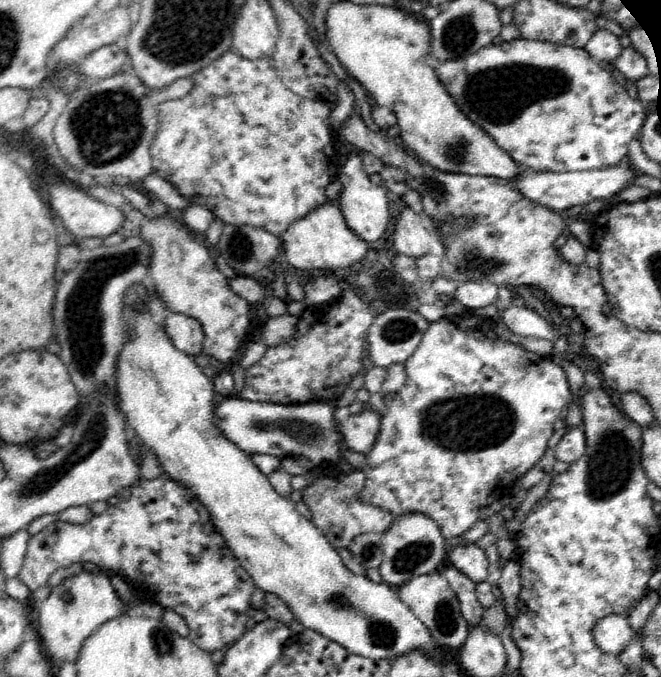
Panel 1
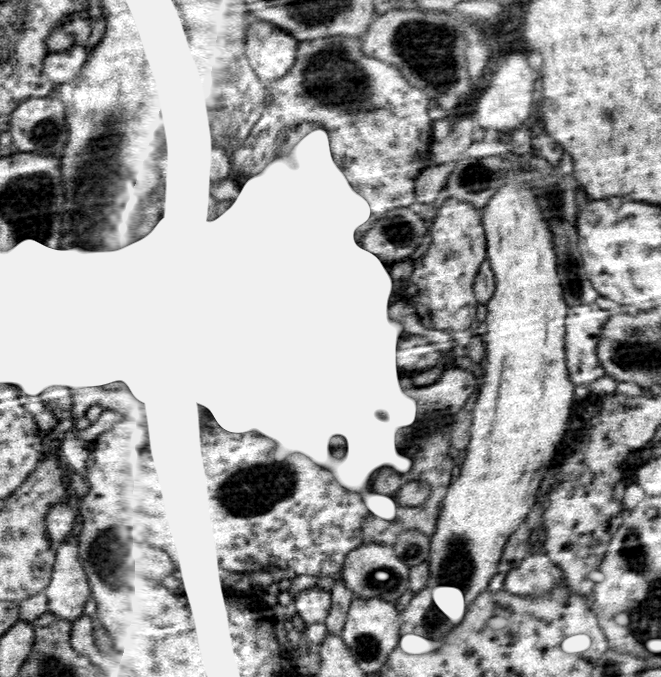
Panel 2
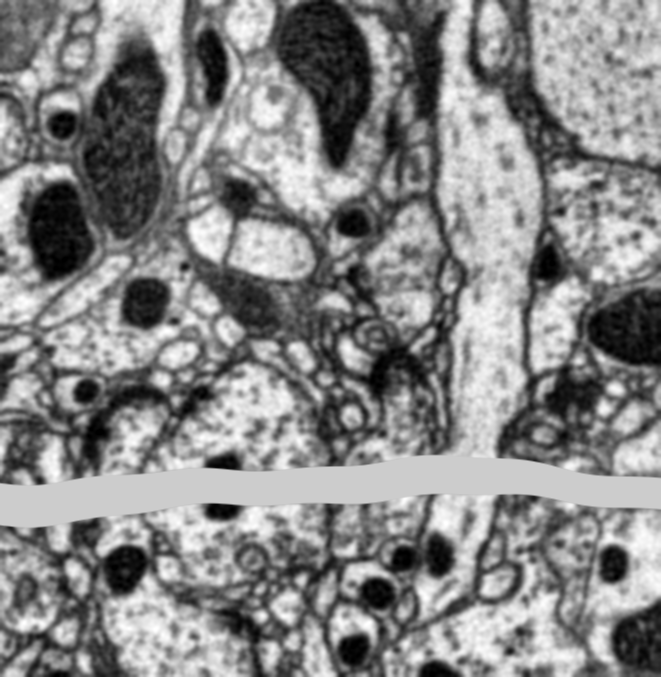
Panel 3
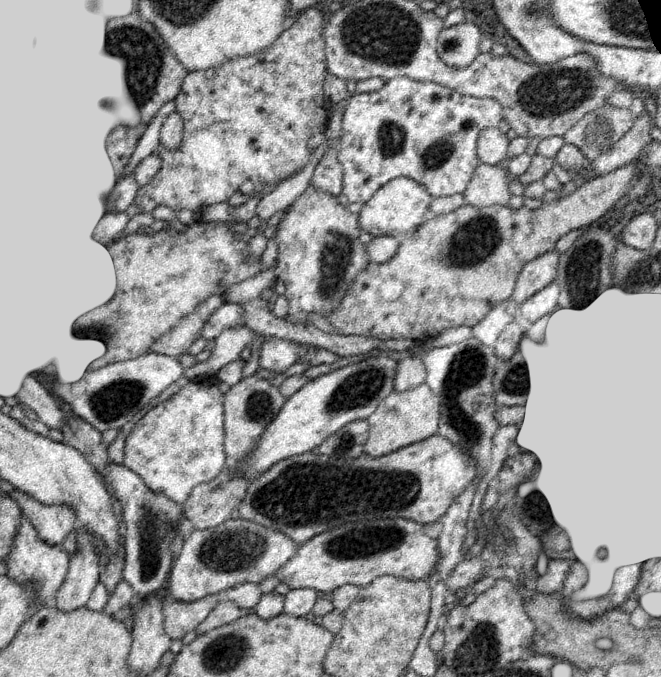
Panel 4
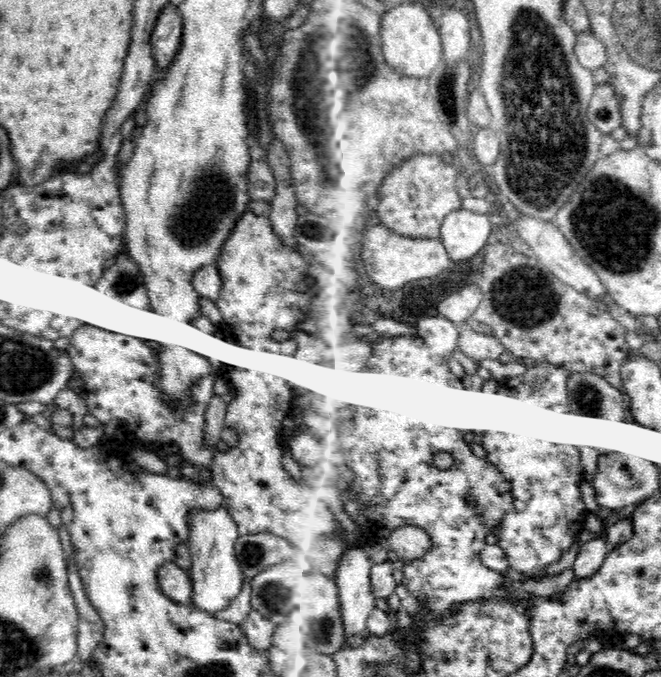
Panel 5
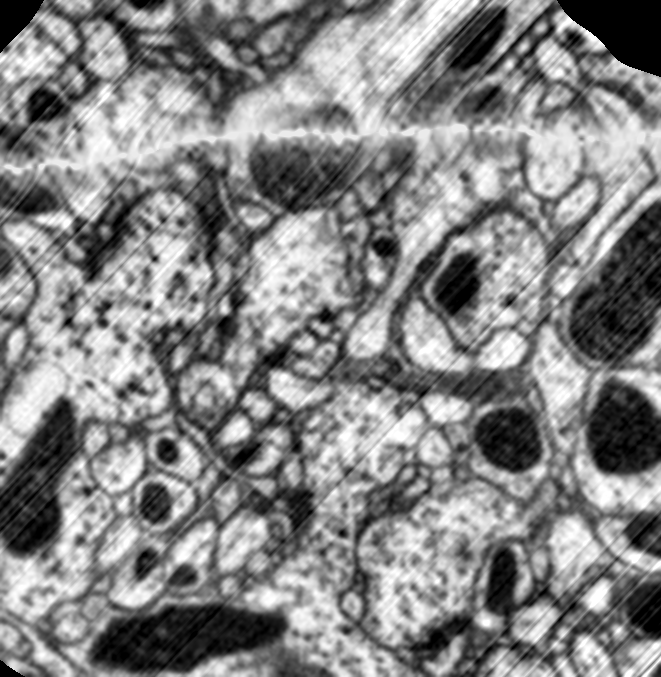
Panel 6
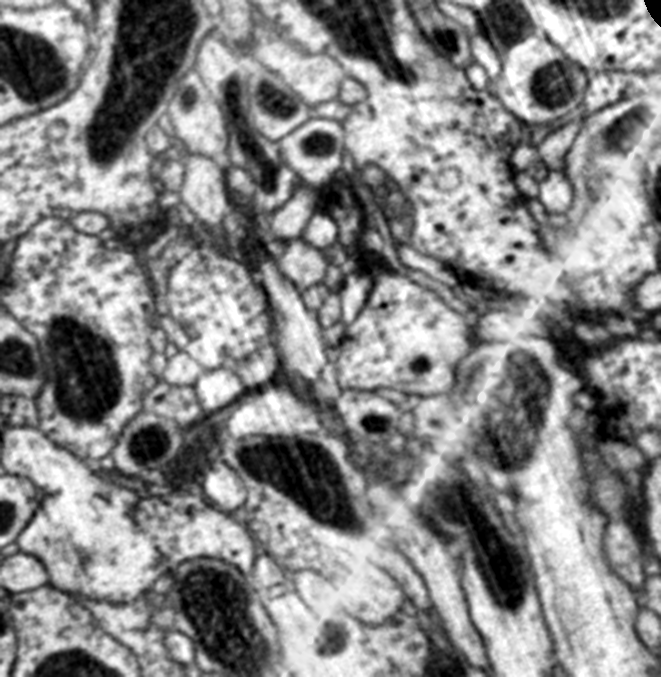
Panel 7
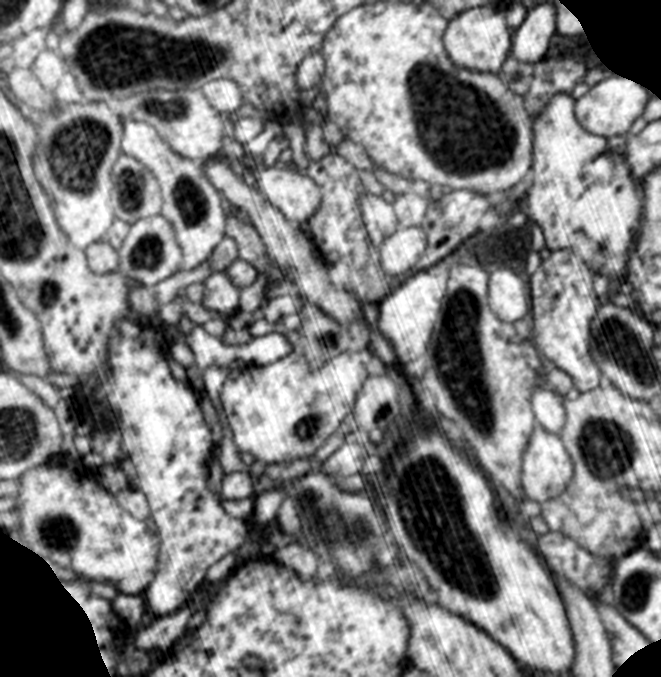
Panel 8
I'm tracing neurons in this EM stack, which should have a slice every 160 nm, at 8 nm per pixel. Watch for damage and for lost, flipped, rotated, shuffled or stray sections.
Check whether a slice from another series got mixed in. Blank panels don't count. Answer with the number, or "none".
4

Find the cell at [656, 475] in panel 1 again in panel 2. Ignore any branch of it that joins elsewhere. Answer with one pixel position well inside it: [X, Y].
[68, 590]

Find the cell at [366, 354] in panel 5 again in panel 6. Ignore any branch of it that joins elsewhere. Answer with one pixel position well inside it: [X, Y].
[296, 394]

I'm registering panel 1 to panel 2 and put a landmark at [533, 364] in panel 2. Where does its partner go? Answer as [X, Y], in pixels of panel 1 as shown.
[186, 439]

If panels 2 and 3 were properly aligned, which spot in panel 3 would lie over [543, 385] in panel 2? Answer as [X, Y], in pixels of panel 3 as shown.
[514, 363]

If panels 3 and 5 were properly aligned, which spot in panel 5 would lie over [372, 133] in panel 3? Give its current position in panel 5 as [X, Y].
[290, 147]

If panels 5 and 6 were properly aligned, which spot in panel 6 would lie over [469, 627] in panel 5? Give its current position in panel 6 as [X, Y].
[293, 650]

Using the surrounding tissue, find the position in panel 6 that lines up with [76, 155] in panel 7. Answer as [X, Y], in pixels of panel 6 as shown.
[296, 650]

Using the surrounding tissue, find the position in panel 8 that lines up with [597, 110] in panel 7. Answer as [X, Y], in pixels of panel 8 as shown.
[6, 491]

